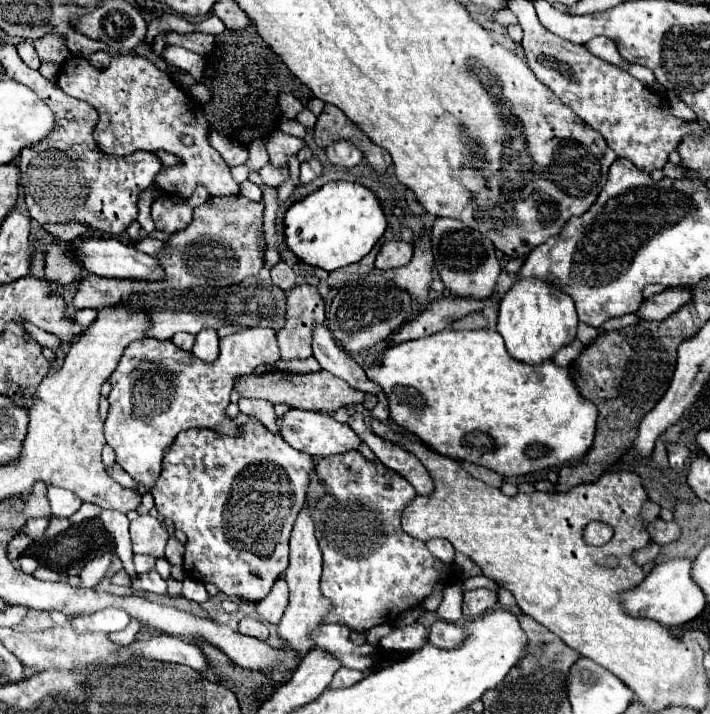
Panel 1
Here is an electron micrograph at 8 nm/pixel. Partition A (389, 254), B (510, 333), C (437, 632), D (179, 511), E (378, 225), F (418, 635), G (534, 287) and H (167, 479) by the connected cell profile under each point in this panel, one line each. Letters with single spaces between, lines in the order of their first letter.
A
B G
C
D H
E
F

